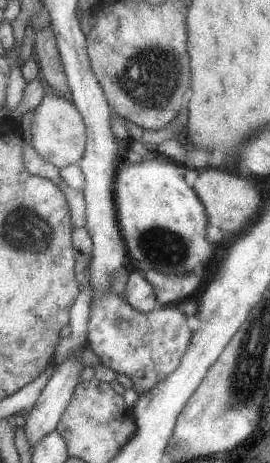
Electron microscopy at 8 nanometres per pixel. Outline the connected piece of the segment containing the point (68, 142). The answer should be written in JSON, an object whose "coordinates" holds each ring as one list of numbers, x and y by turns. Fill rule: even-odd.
{"coordinates":[[44,95,34,107,30,118,30,143,36,154,57,169,77,164,85,149,85,128,82,117,71,100]]}

